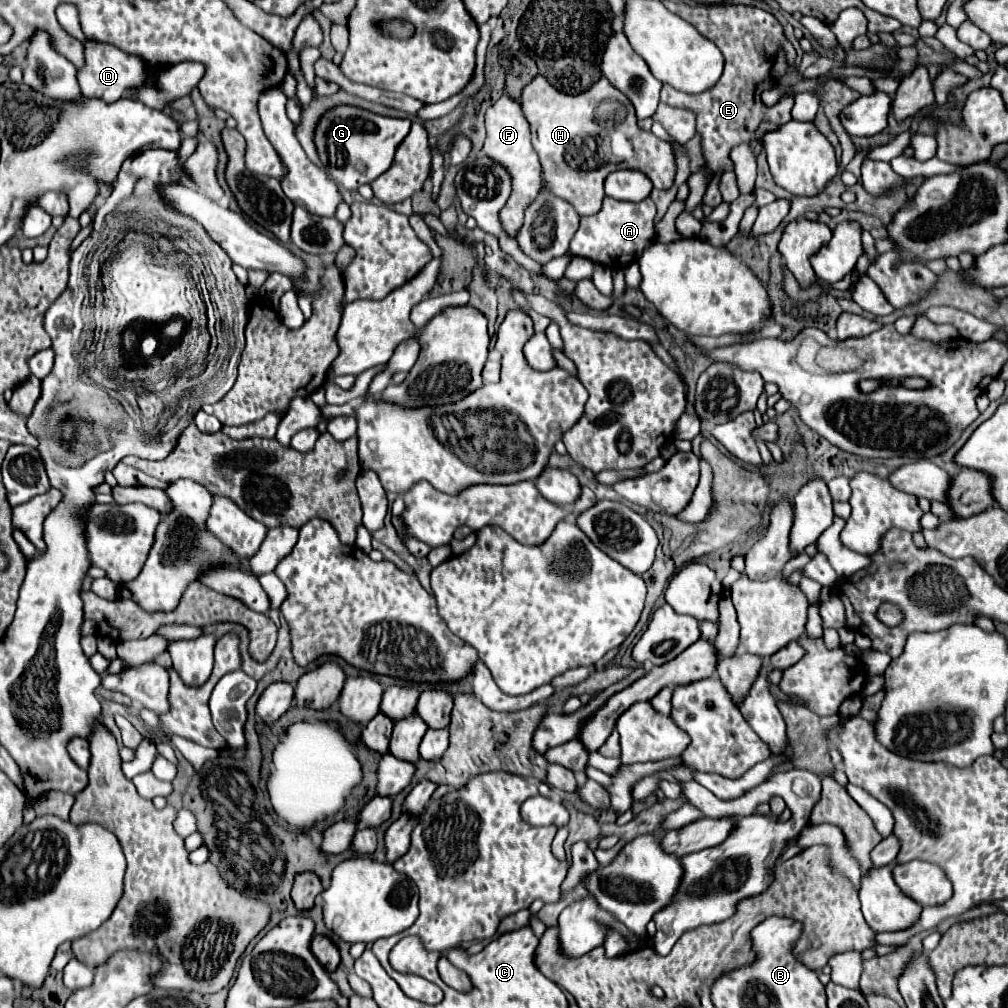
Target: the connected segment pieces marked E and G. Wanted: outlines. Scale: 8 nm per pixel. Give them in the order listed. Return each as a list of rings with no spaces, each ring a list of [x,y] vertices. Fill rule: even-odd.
[[[664,1],[666,9],[680,15],[688,23],[692,23],[698,33],[702,33],[706,39],[714,41],[714,45],[722,51],[726,65],[724,65],[722,77],[706,93],[700,93],[698,97],[680,93],[672,89],[670,85],[664,85],[662,89],[662,101],[672,107],[682,107],[690,109],[696,115],[698,123],[698,133],[702,135],[702,147],[704,147],[704,157],[706,163],[712,167],[712,171],[732,171],[734,165],[730,161],[730,149],[752,139],[756,127],[762,121],[772,121],[772,123],[788,123],[794,99],[784,97],[780,99],[774,107],[766,107],[760,99],[762,91],[776,87],[776,79],[772,75],[772,67],[776,61],[776,49],[778,45],[784,45],[788,65],[794,63],[796,51],[794,47],[786,41],[780,23],[770,11],[750,7],[750,5],[712,5],[712,7],[692,7],[686,3],[678,1]]]
[[[336,105],[328,109],[316,123],[314,145],[326,173],[350,191],[356,191],[360,185],[374,181],[378,175],[388,171],[394,159],[396,147],[410,131],[410,119],[382,117],[362,107]]]

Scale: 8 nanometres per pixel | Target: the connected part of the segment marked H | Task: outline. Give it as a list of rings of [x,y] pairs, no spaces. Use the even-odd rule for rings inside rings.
[[[538,75],[524,87],[520,101],[532,129],[532,145],[542,163],[546,189],[570,201],[580,215],[600,211],[604,179],[616,169],[638,169],[658,189],[674,183],[676,163],[670,145],[638,127],[634,105],[606,77],[584,93],[566,95]]]

